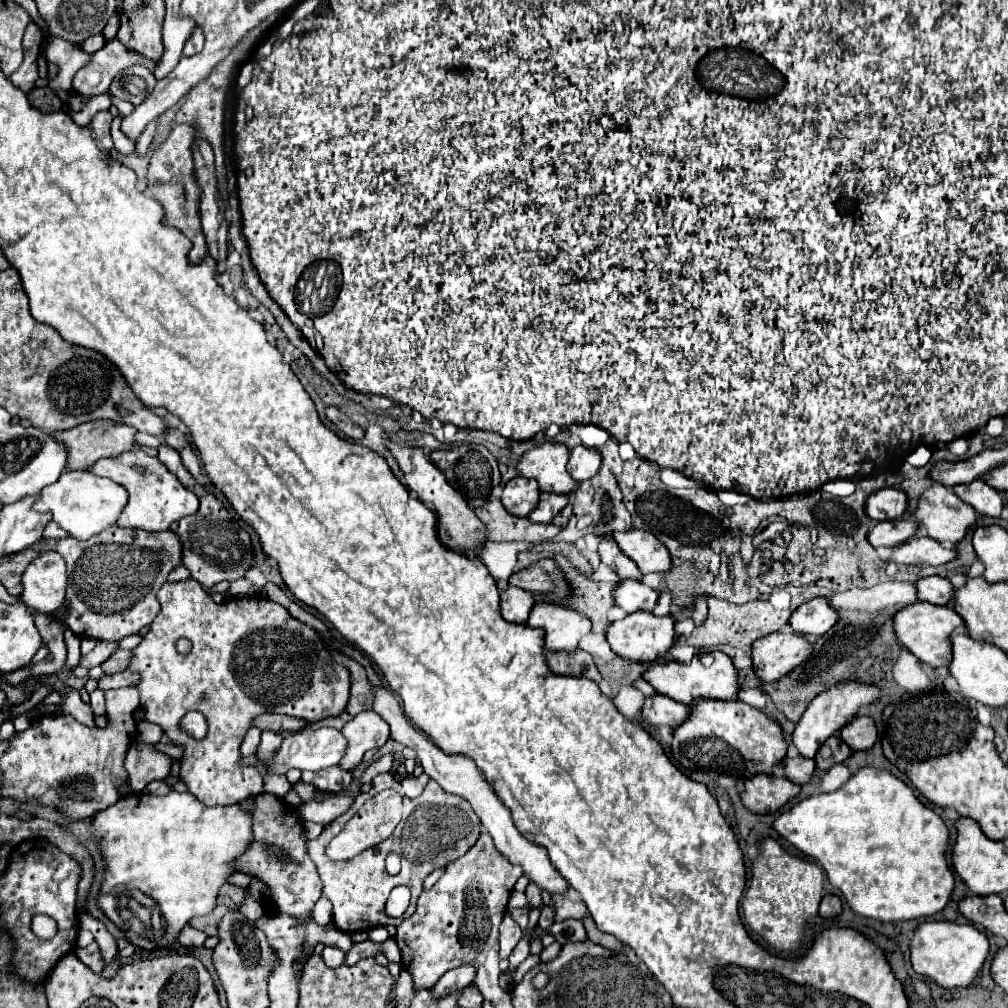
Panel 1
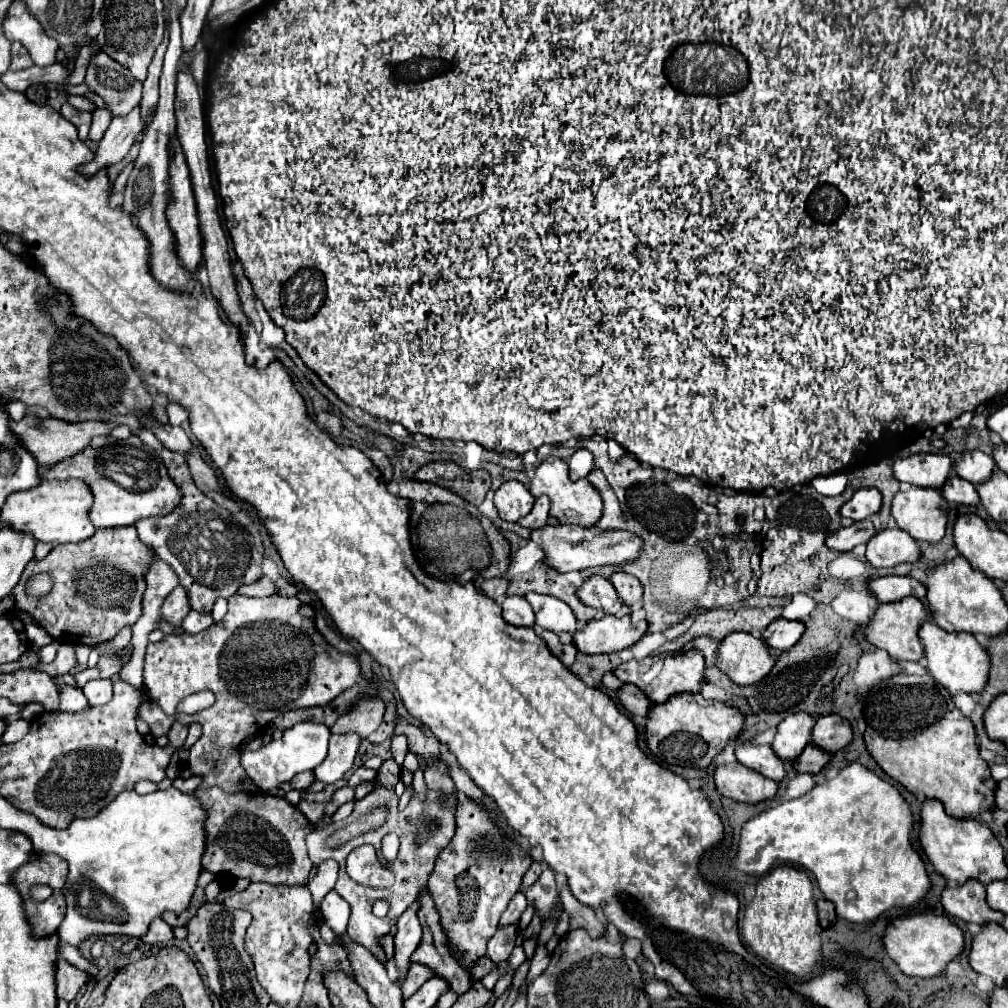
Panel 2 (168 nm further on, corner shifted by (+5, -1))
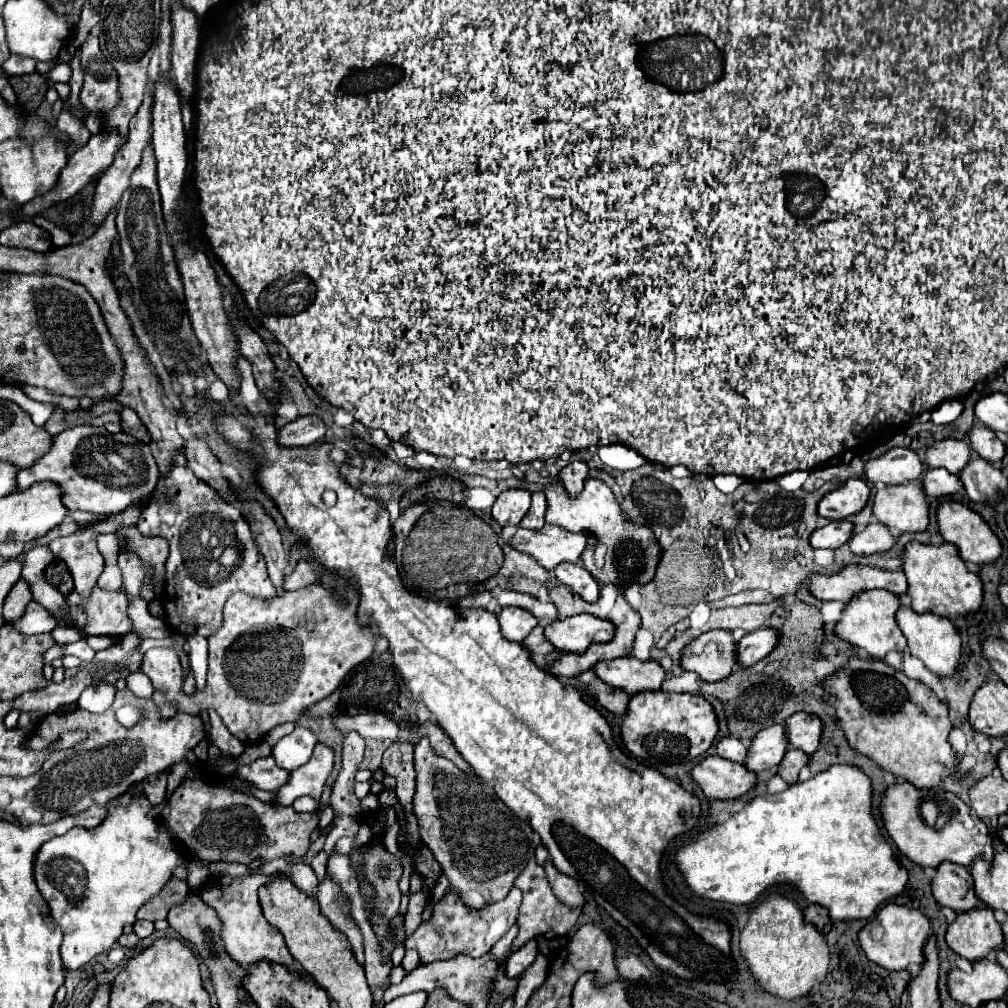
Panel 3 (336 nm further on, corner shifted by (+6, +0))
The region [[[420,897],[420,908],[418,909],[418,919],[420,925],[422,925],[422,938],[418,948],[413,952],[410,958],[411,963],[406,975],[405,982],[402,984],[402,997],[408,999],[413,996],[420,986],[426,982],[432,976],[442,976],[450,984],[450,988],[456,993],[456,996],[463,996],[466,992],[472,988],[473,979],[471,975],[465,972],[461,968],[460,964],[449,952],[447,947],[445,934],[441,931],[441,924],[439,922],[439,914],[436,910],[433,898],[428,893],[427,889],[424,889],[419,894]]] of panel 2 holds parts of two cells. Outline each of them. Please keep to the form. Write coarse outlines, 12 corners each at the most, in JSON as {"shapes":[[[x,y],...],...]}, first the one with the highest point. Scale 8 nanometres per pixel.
{"shapes":[[[422,890],[422,938],[410,960],[433,968],[457,997],[474,980],[449,952],[438,911]],[[411,961],[401,987],[403,999],[413,996],[426,980],[433,968]]]}

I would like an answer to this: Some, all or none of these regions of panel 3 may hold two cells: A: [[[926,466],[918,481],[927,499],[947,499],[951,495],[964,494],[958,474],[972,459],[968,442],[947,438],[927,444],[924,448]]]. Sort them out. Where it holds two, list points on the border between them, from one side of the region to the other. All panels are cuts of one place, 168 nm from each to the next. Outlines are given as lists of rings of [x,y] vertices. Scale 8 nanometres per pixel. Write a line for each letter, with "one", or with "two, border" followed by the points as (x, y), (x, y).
A: two, border (926, 468), (943, 467), (957, 475)

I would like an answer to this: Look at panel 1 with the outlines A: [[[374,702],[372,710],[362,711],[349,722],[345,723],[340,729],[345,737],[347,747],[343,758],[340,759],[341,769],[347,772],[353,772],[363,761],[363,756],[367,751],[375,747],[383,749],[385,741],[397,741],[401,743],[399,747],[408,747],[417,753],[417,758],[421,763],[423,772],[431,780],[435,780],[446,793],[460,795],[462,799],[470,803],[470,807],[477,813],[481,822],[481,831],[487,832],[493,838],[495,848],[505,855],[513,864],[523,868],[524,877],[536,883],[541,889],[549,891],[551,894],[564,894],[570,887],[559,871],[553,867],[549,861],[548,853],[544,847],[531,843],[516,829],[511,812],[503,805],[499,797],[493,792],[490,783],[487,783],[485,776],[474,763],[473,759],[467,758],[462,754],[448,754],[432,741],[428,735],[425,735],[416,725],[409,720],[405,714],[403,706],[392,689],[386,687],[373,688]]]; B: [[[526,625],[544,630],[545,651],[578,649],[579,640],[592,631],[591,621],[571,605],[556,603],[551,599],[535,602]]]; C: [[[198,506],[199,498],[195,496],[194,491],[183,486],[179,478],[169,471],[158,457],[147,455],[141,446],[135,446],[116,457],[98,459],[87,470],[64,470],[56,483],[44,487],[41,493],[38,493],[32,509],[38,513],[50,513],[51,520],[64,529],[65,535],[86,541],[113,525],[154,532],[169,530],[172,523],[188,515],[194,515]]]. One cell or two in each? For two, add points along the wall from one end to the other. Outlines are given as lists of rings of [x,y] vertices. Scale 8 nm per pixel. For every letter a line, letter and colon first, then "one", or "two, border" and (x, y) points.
A: two, border (371, 710), (374, 710), (387, 724), (391, 740)
B: one
C: two, border (86, 470), (108, 477), (124, 488), (127, 498), (115, 524)

